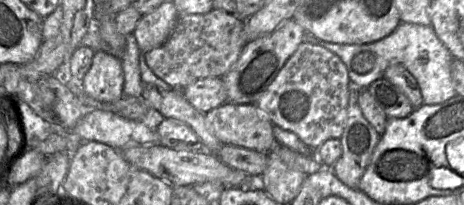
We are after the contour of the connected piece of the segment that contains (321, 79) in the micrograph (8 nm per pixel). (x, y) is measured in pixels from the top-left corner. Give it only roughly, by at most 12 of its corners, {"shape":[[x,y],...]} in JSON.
{"shape":[[302,42],[256,106],[313,150],[340,139],[350,79]]}

